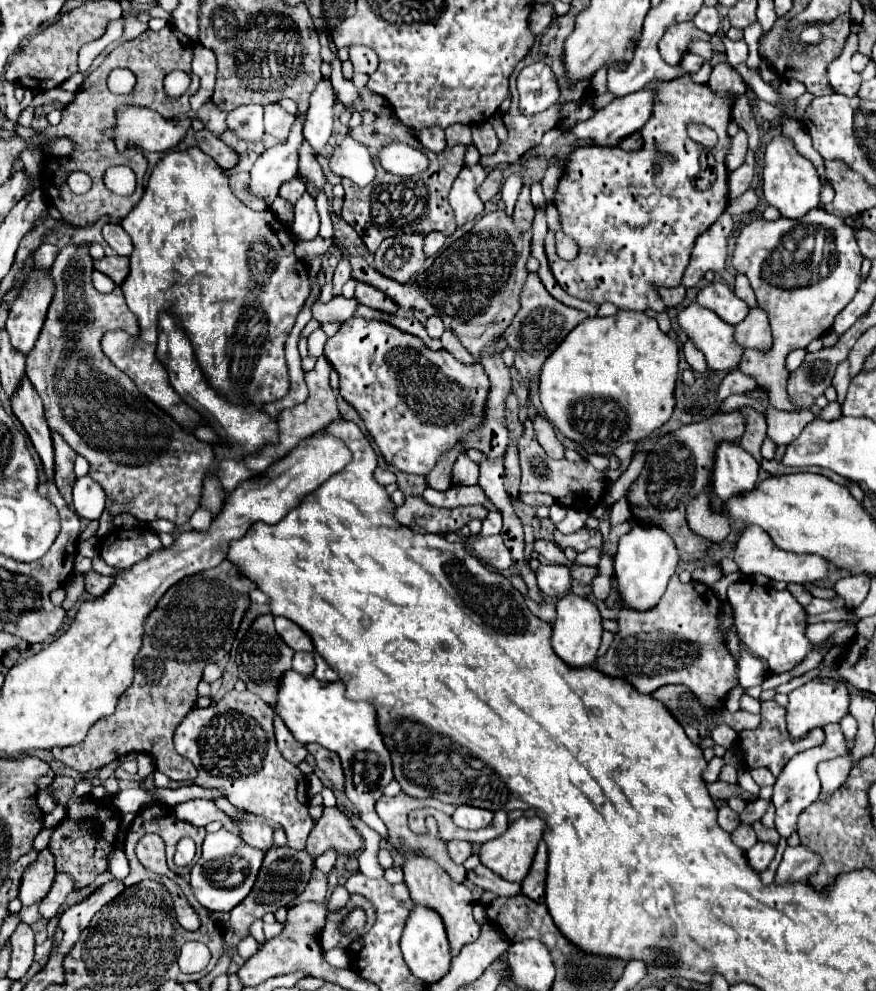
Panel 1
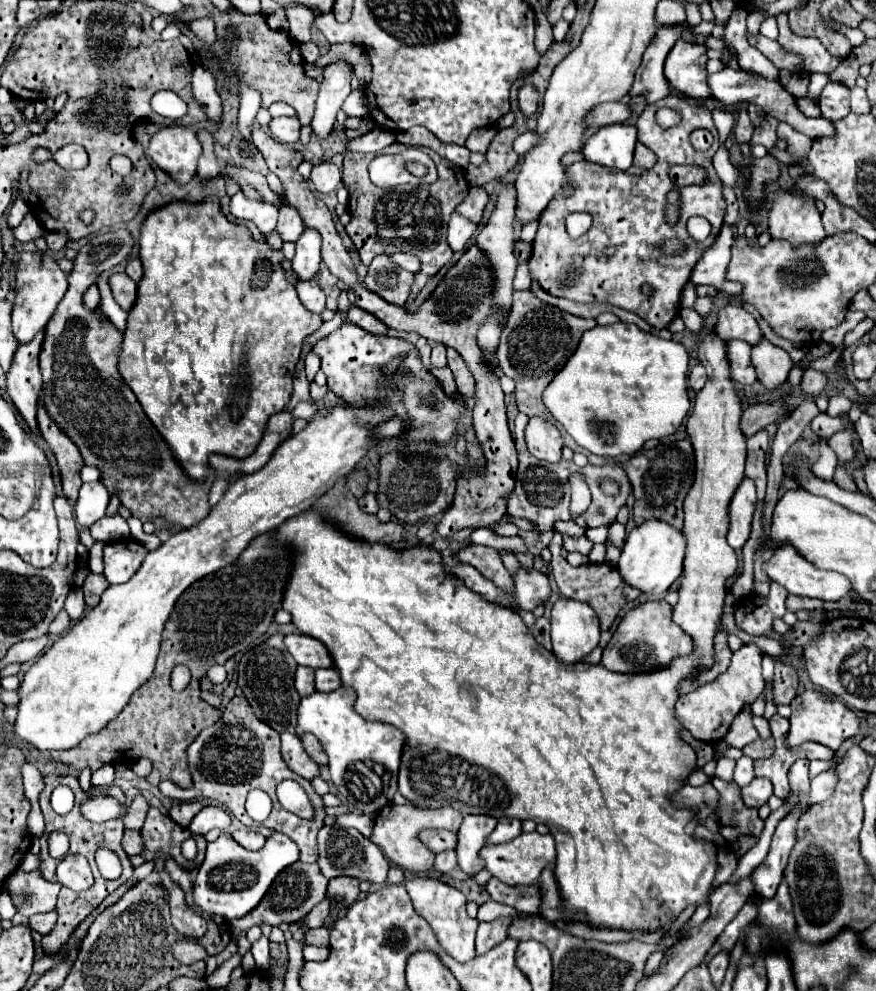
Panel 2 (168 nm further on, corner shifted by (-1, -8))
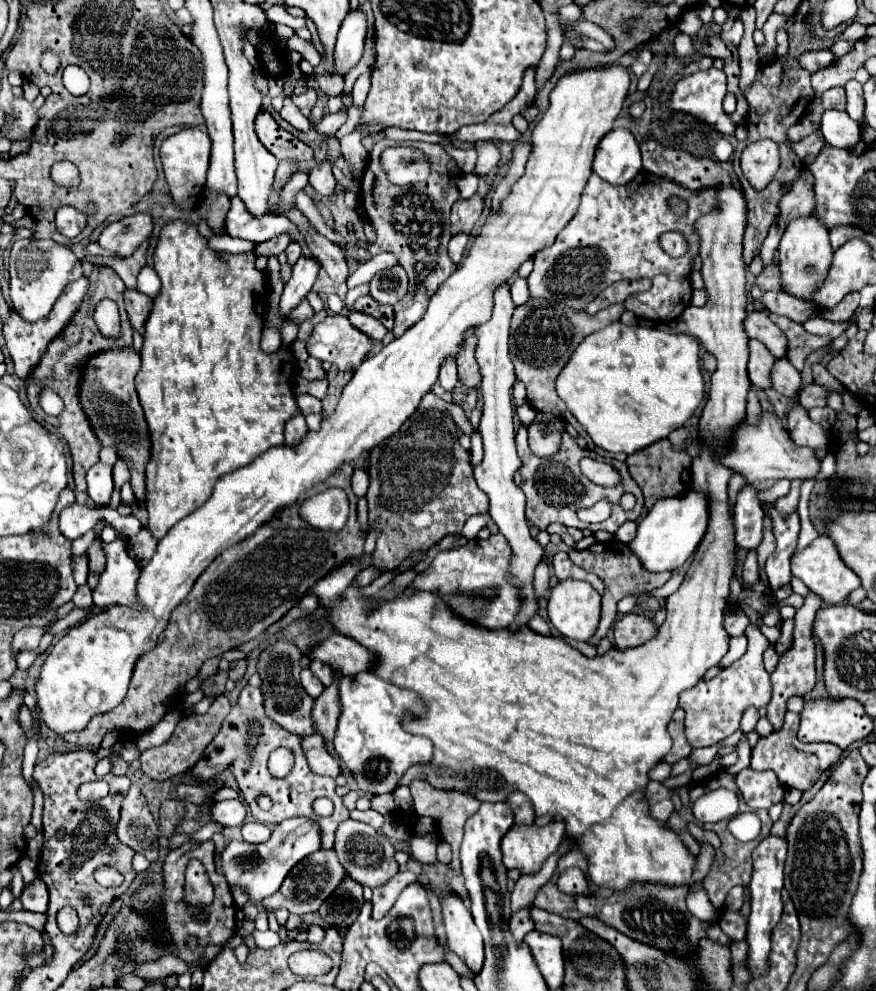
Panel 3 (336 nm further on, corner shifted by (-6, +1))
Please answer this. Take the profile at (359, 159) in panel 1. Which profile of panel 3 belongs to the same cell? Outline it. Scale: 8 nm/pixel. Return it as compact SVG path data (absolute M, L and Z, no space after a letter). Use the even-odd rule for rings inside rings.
M330 161L318 163L318 165L308 173L308 177L310 177L310 185L314 187L316 193L320 193L320 195L324 195L324 197L328 197L328 195L334 193L334 189L336 189L336 179L334 179L334 175L332 175L332 163L330 163Z

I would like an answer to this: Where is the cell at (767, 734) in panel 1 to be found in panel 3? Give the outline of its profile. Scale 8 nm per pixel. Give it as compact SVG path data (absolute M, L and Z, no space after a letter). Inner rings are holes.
M788 711L786 719L784 719L784 727L780 731L776 731L764 739L758 739L756 747L752 749L752 765L750 767L756 771L772 769L784 787L794 787L794 789L806 793L808 789L812 789L812 785L820 779L820 775L828 767L838 763L842 749L836 745L828 745L828 743L810 743L810 745L800 743L796 737L798 725L800 725L800 715Z

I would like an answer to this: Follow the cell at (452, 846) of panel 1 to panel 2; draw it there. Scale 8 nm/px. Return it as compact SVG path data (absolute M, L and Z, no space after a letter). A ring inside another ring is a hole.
M443 850L435 858L435 870L441 874L449 874L457 866L457 852L455 850Z

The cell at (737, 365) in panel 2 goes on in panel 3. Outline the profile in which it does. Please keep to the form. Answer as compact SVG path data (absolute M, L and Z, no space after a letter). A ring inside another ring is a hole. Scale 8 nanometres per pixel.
M750 341L750 361L748 361L748 375L752 385L760 387L760 389L772 389L772 381L770 381L770 373L772 367L776 363L774 355L766 349L766 345L762 345L760 341Z

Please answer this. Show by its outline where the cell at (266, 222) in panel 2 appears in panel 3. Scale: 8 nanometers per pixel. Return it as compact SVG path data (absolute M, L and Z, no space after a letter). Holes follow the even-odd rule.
M238 197L232 199L230 211L226 215L226 231L230 237L250 239L250 241L258 241L258 243L274 239L282 233L288 233L290 241L296 241L302 247L302 255L308 259L314 259L312 251L306 245L304 235L298 231L298 227L290 219L284 219L282 215L278 215L278 217L264 215L264 219L252 219L252 215L248 215L248 211L244 211L244 203L240 203Z

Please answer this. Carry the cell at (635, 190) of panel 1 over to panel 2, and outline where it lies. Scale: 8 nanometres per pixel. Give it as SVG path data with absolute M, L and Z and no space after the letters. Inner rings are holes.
M673 94L673 96L667 96L667 98L659 100L659 102L655 102L655 104L647 104L647 108L643 110L643 114L637 120L637 132L639 132L639 142L643 142L647 148L651 148L659 158L659 162L655 164L655 170L651 168L651 170L641 172L635 166L631 166L629 170L615 170L615 168L591 164L587 160L579 160L579 162L571 164L565 174L571 180L573 192L571 192L571 196L565 196L563 192L559 192L551 200L551 204L543 210L543 214L539 218L539 230L537 230L537 236L533 240L533 254L529 258L529 268L531 268L531 278L535 278L553 296L561 296L561 298L569 298L573 302L585 302L585 304L589 304L589 302L613 304L617 308L635 312L637 316L641 316L645 322L649 322L655 328L665 328L679 314L679 310L681 310L681 304L679 304L681 290L689 282L697 260L705 252L705 248L699 248L697 242L689 238L687 228L685 228L687 218L689 216L703 216L703 218L707 218L711 222L713 230L711 230L711 236L709 236L709 244L717 238L719 228L723 224L725 200L723 200L723 194L721 194L721 180L719 180L719 176L717 176L717 172L713 168L713 162L711 162L713 154L719 148L719 138L717 138L717 128L713 124L711 112L699 100L693 100L693 98L687 98L687 96L681 96L681 94ZM659 106L671 106L671 108L679 110L681 116L683 116L681 124L675 126L675 128L661 128L653 120L653 114L657 112ZM695 128L707 128L709 132L713 132L715 142L707 152L695 152L693 150L693 146L689 142L689 134ZM669 164L687 164L687 166L699 164L709 174L709 182L703 184L703 186L691 184L691 186L677 188L677 192L679 192L679 220L677 220L677 224L669 224L667 218L665 218L667 194L671 190L675 190L675 184L667 174ZM573 212L587 212L587 214L593 216L591 228L577 240L569 238L567 228L565 228L565 218L569 214L573 214ZM673 238L683 240L685 248L679 254L665 254L663 244L667 240L673 240ZM643 284L651 284L655 288L655 294L645 296L641 292Z

